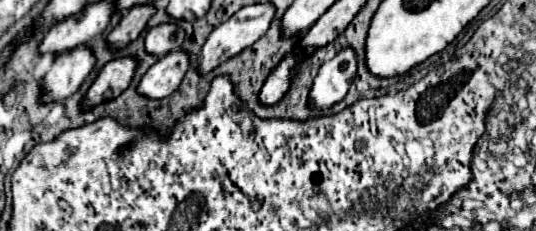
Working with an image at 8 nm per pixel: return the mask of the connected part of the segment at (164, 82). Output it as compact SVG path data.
M169 52L145 72L137 86L137 94L149 100L167 98L171 92L175 92L175 88L179 88L187 66L189 60L185 52Z

